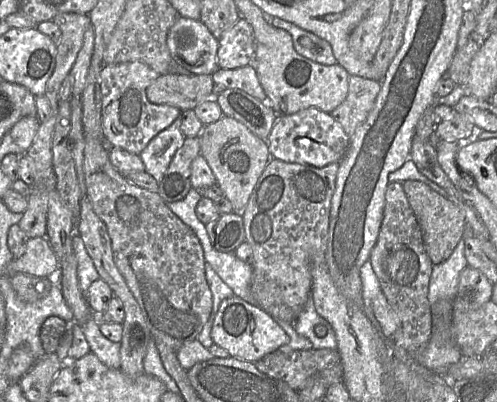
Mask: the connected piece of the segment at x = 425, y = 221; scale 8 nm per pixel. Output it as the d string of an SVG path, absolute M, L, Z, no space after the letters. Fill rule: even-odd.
M407 180L401 183L421 227L424 246L429 258L434 265L446 261L458 243L464 239L466 226L464 211L421 181Z

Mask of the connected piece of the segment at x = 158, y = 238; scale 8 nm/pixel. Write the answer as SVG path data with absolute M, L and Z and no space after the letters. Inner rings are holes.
M82 124L81 136L84 142L86 195L94 213L106 225L114 263L142 312L158 352L172 350L177 358L177 352L183 345L197 340L212 311L213 298L205 276L202 245L193 230L169 209L157 192L130 183L111 164L105 139L85 137Z

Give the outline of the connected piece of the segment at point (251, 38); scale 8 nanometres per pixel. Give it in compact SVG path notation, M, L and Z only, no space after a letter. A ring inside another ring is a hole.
M241 18L219 39L217 52L221 69L234 69L252 65L256 54L256 39L252 26Z

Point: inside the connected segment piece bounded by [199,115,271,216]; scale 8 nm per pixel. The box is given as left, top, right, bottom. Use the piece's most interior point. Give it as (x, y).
(237, 157)

